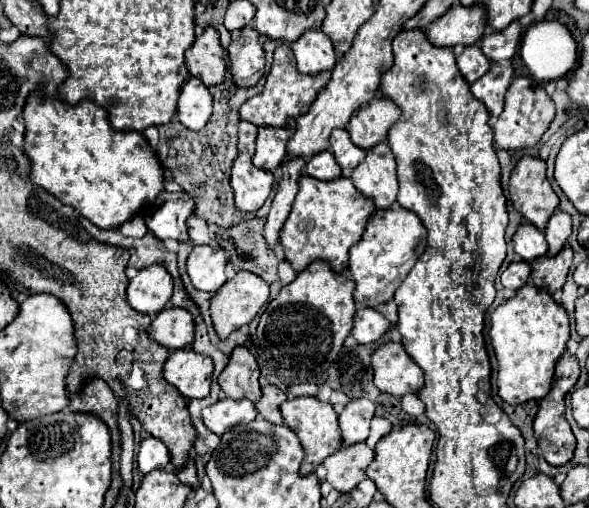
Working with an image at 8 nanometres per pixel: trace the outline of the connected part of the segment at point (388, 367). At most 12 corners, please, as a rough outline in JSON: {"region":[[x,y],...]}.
{"region":[[403,343],[371,353],[375,385],[395,397],[423,385]]}

